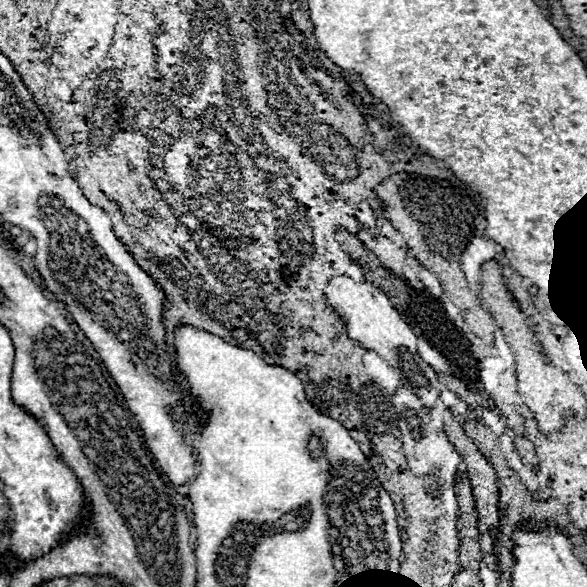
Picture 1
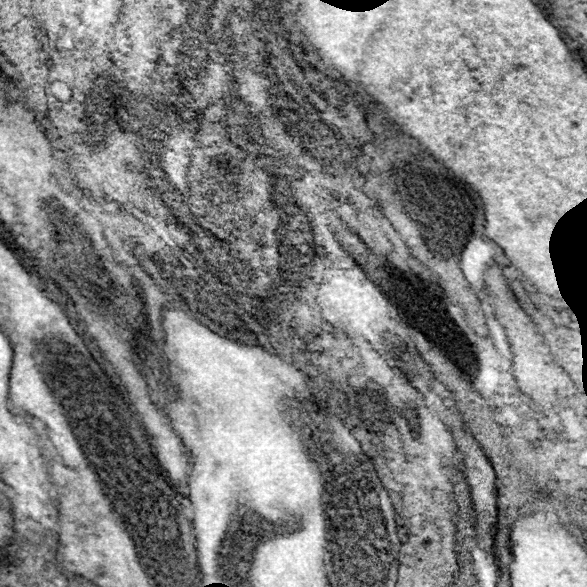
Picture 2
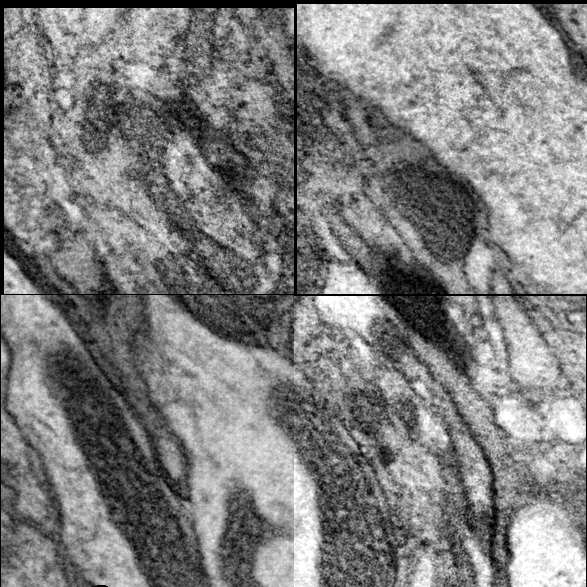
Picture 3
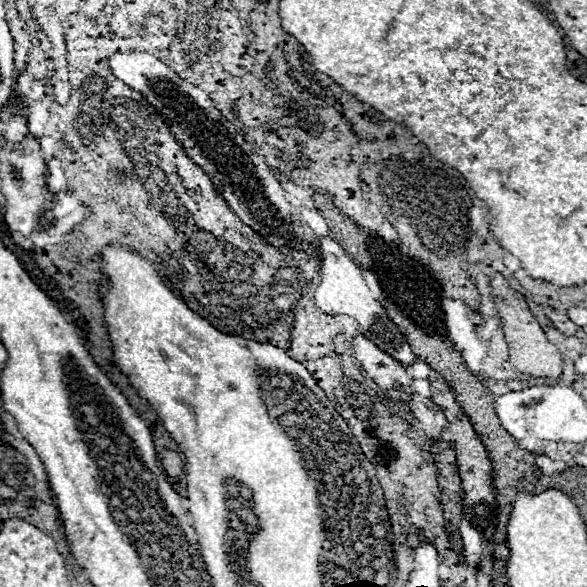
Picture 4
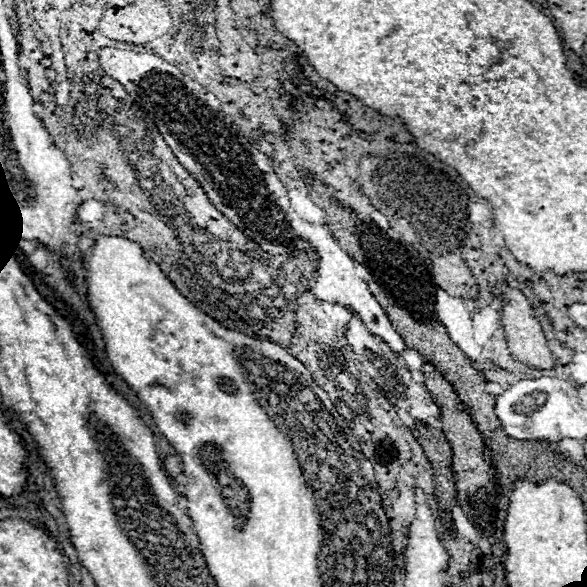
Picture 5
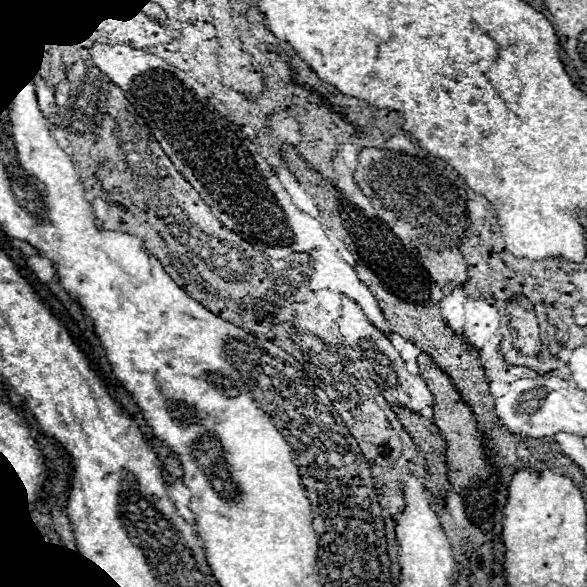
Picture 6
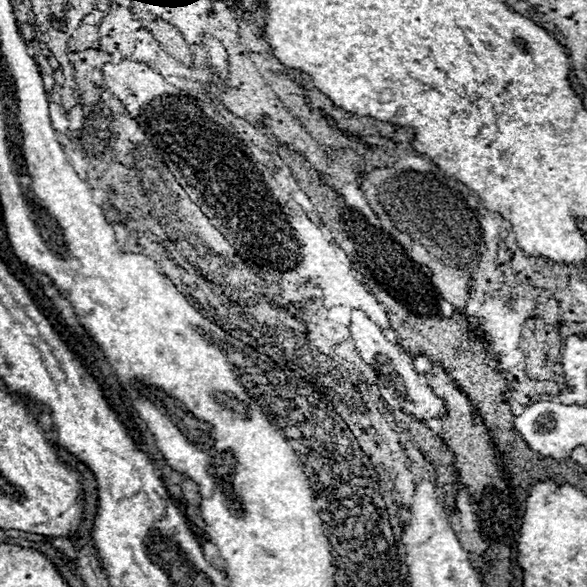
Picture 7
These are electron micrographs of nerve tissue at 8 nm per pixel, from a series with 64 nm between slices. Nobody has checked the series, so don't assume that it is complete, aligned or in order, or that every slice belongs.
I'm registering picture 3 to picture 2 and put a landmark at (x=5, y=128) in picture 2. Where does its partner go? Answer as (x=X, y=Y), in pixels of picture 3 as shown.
(x=8, y=135)

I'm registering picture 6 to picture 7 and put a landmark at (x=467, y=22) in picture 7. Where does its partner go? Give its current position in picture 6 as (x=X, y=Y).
(x=453, y=0)

